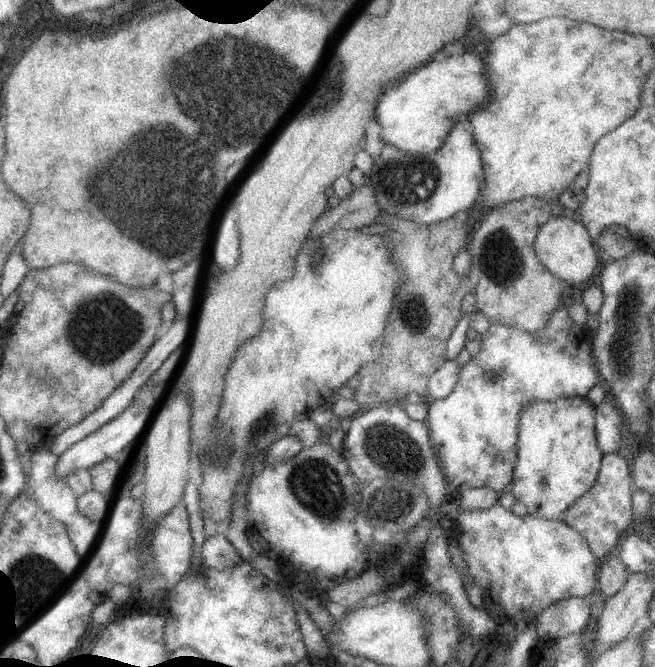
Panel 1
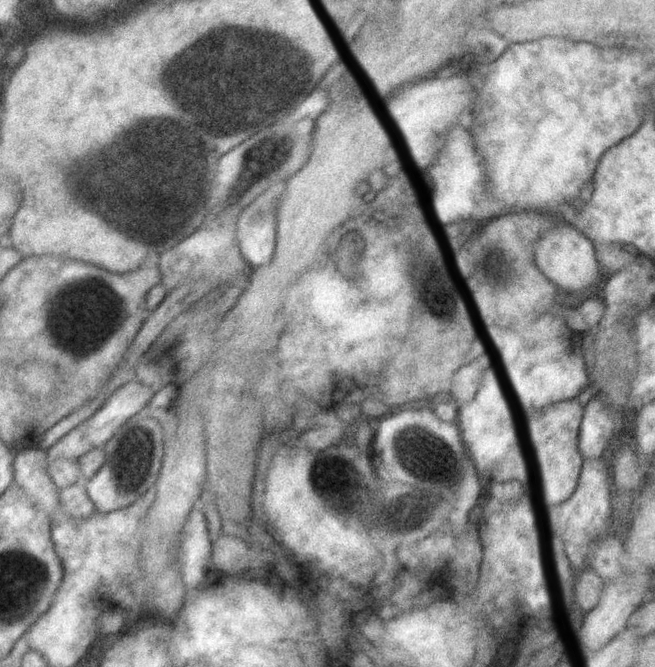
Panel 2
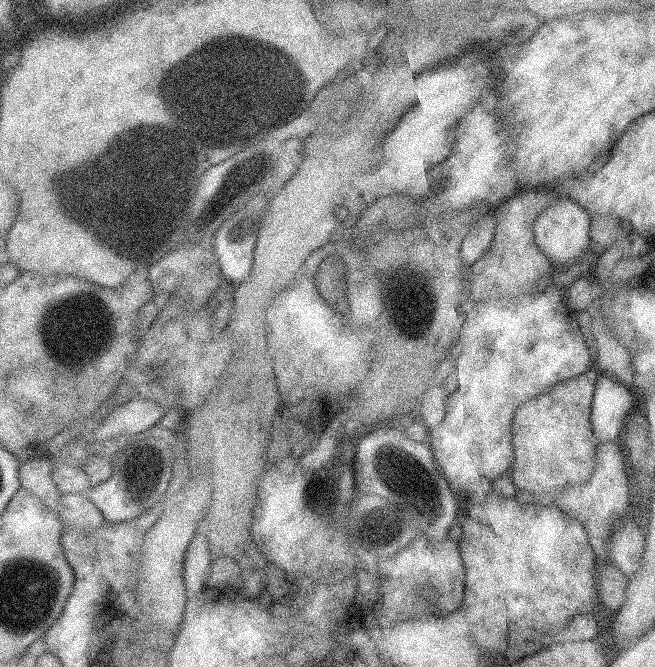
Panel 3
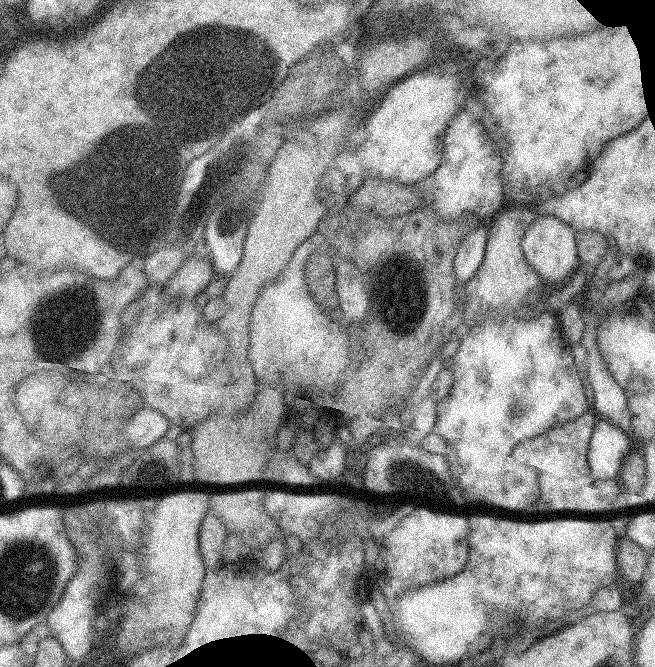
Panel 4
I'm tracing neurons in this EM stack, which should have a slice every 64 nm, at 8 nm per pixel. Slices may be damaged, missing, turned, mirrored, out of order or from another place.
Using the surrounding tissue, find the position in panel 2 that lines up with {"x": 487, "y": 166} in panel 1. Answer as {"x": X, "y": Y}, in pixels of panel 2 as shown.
{"x": 487, "y": 179}

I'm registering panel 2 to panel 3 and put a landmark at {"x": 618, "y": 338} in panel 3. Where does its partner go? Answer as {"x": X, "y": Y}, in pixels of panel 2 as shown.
{"x": 619, "y": 359}

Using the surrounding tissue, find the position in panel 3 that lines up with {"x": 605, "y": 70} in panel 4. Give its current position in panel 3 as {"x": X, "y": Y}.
{"x": 640, "y": 45}

